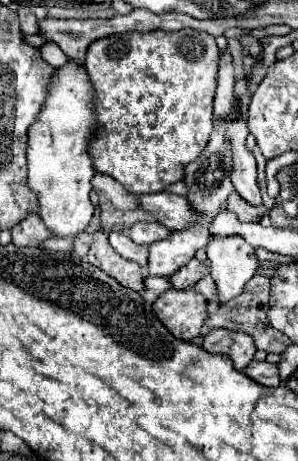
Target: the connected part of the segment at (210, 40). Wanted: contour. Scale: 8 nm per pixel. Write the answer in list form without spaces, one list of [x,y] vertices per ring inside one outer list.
[[[195,29],[181,31],[147,31],[125,33],[91,43],[85,59],[85,69],[97,91],[97,137],[91,145],[93,167],[99,173],[111,175],[129,193],[159,193],[177,183],[185,175],[185,167],[195,161],[205,149],[213,131],[213,91],[217,77],[219,49],[215,37]]]

